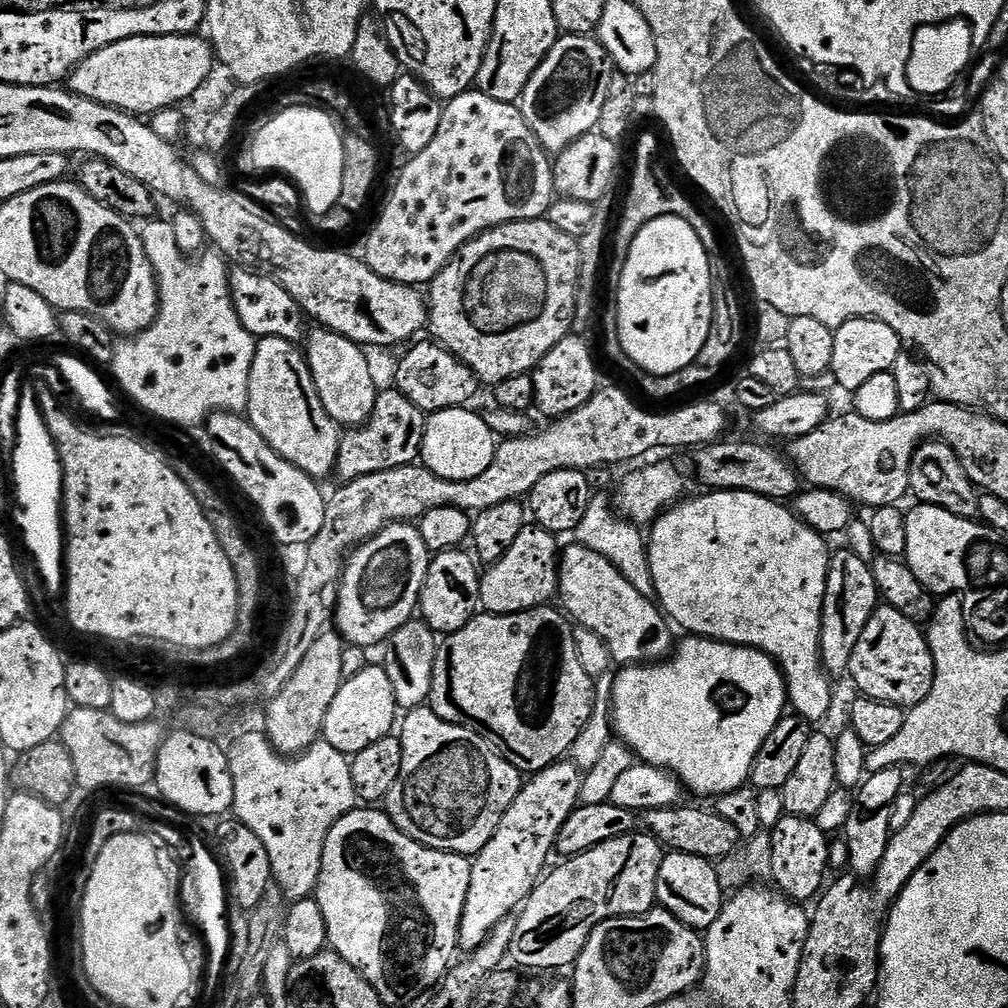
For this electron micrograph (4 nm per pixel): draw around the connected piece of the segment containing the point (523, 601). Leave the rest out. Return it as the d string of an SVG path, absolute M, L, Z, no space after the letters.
M526 526L522 530L522 534L518 534L518 538L510 546L510 550L506 550L506 554L502 554L502 558L498 558L498 562L487 565L486 571L480 577L480 608L485 613L493 616L505 616L506 614L514 614L515 612L525 612L531 608L542 608L549 603L548 600L557 595L560 587L560 554L561 545L556 545L557 537L553 533L547 532L539 526Z

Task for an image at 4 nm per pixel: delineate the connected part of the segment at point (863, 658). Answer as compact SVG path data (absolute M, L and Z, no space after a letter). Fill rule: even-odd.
M877 607L870 622L866 622L866 630L862 630L862 638L858 638L858 646L854 646L854 658L850 658L848 676L856 683L857 693L907 710L930 694L935 673L934 658L921 625L910 622L910 618L898 614L898 610Z

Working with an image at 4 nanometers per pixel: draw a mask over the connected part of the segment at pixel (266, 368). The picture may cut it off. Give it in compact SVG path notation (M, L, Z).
M261 336L257 339L254 366L250 366L250 394L246 418L282 459L290 461L306 475L321 478L320 476L331 477L335 473L338 446L342 435L341 425L335 424L330 414L326 414L326 406L322 406L322 398L318 398L318 390L310 374L307 355L286 338Z

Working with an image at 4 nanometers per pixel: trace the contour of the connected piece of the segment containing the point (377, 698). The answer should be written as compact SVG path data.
M367 666L360 673L345 679L338 690L330 710L326 710L326 722L322 738L334 746L334 750L355 754L366 750L366 746L378 742L378 738L389 735L397 727L398 709L394 698L394 686L390 686L388 671L382 666Z

